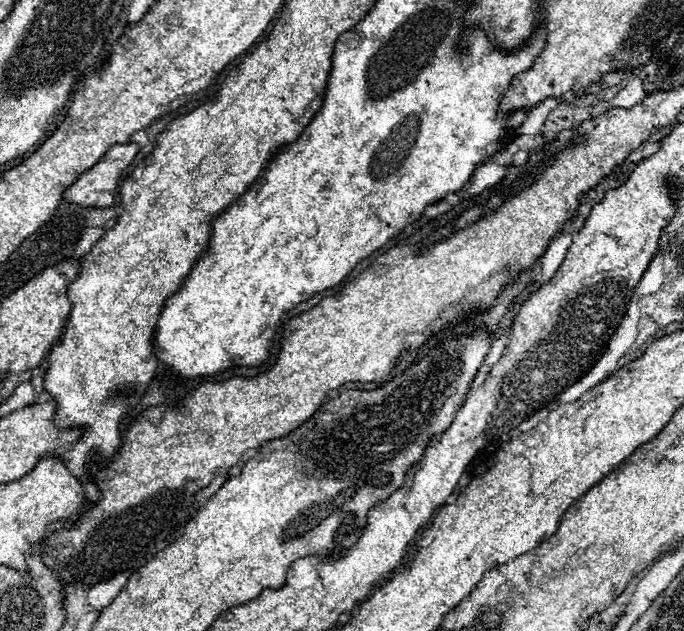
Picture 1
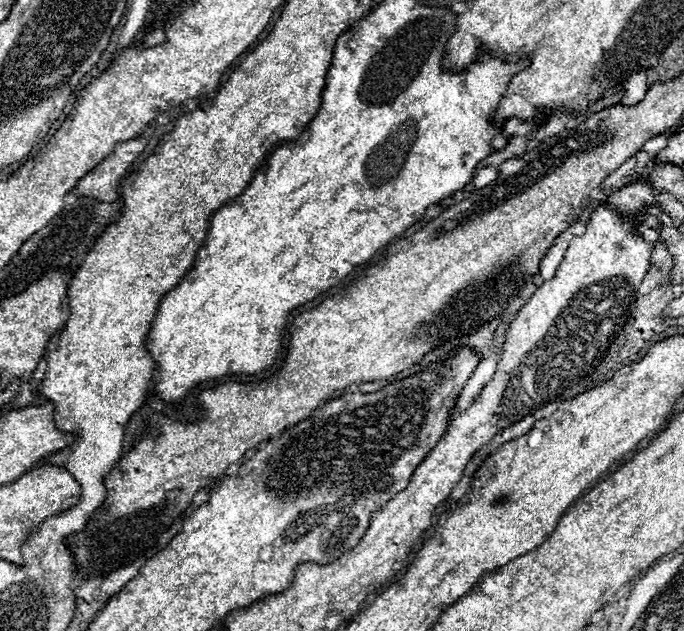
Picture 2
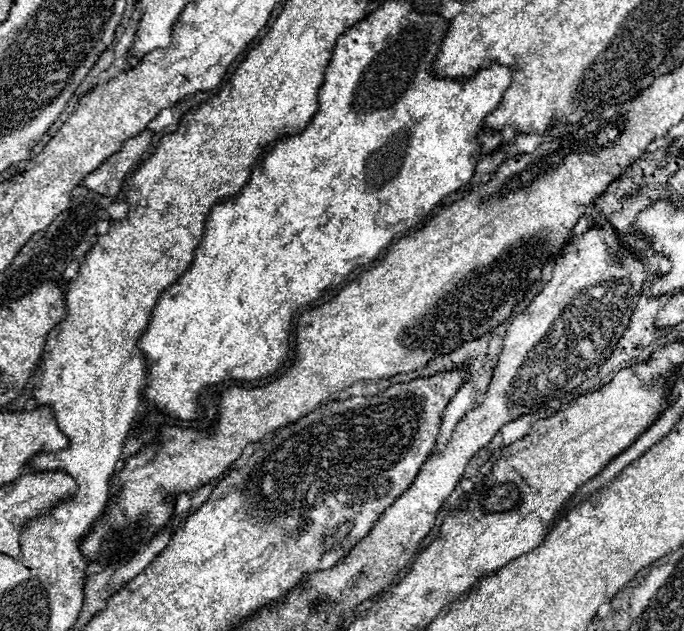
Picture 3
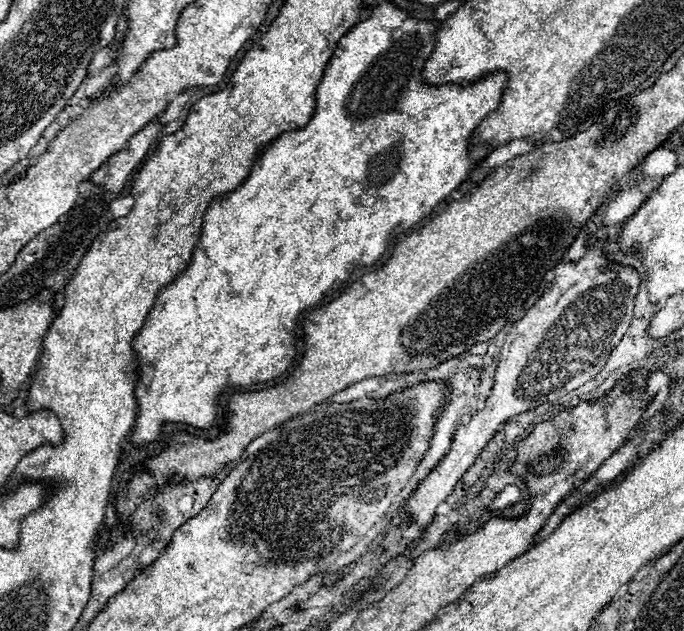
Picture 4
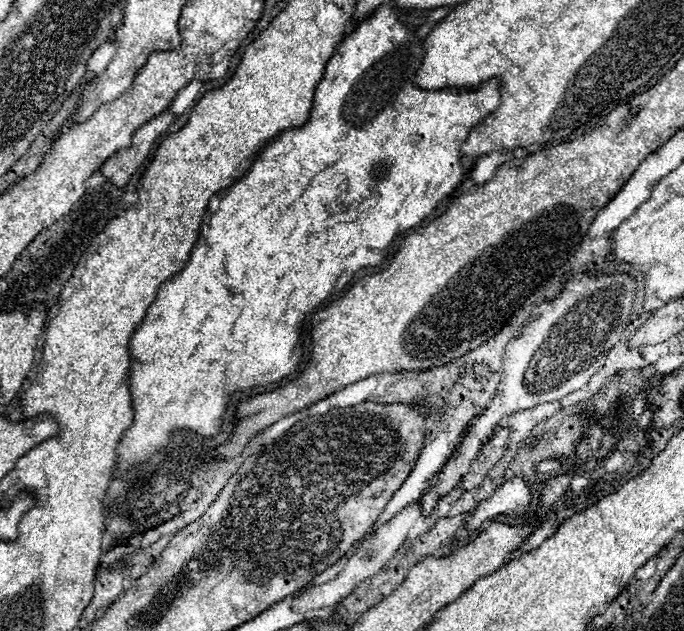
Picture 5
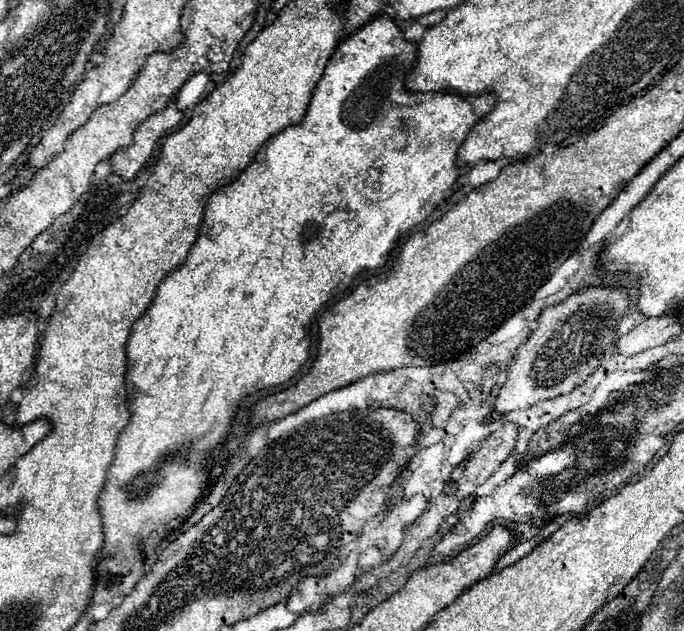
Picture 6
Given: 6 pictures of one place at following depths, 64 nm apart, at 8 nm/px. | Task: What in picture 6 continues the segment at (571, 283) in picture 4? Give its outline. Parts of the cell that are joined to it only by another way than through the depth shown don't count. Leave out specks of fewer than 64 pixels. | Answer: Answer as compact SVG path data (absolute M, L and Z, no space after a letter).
M586 288L564 302L546 308L528 342L518 348L506 372L506 384L494 400L496 412L524 410L538 400L572 392L598 368L606 348L614 342L612 330L628 306L628 288Z

